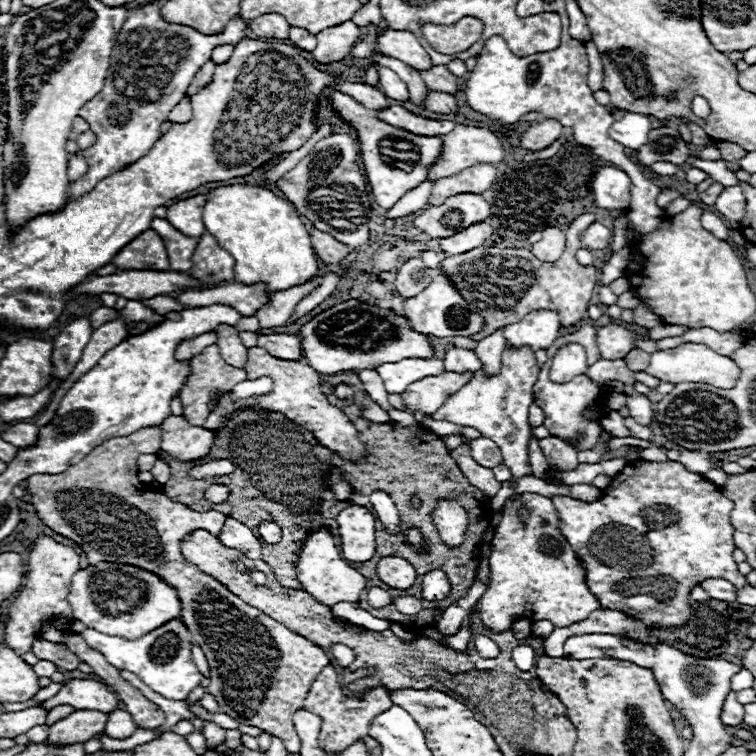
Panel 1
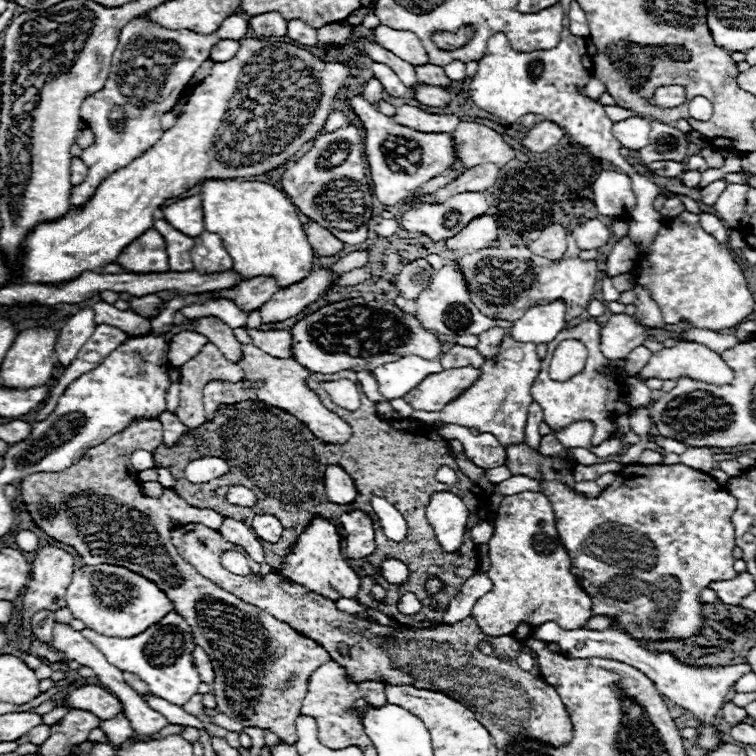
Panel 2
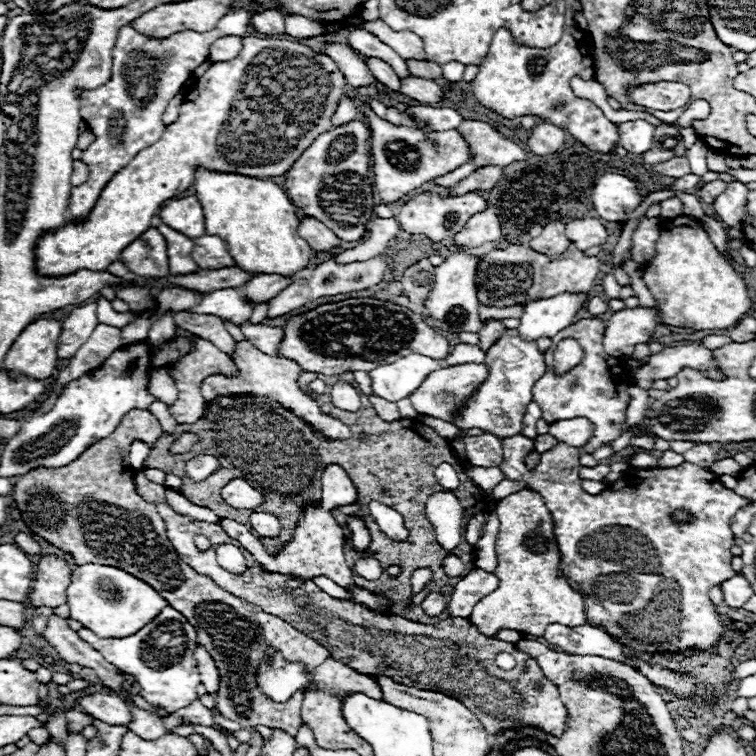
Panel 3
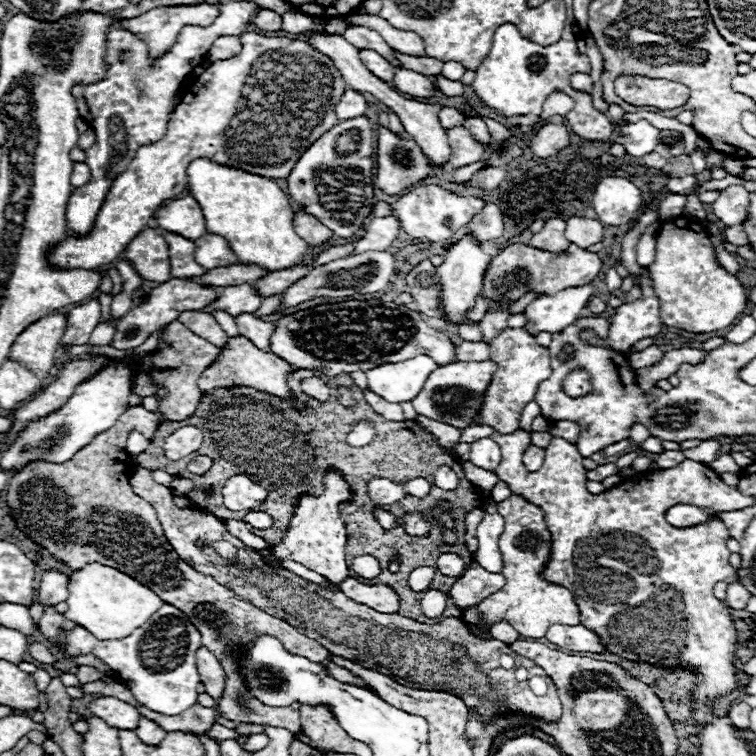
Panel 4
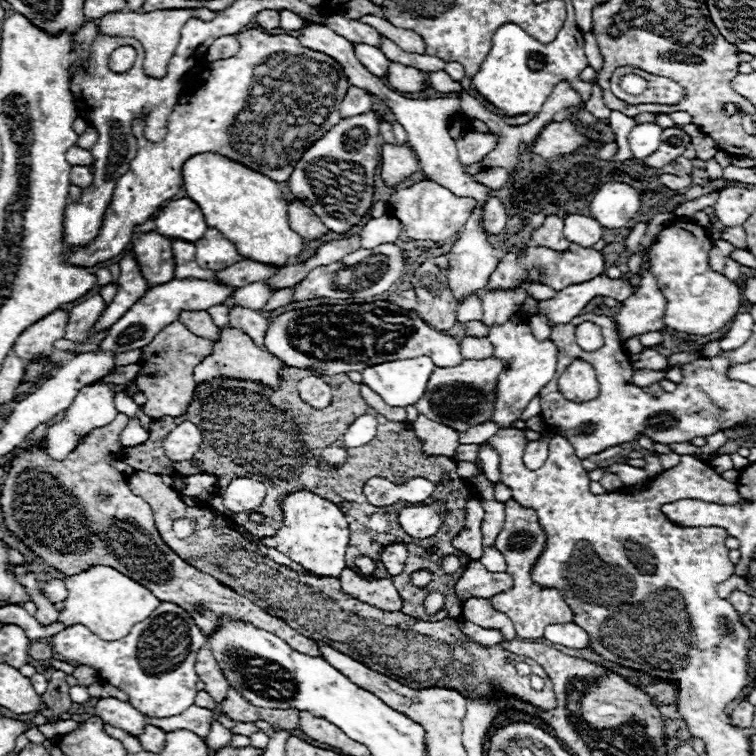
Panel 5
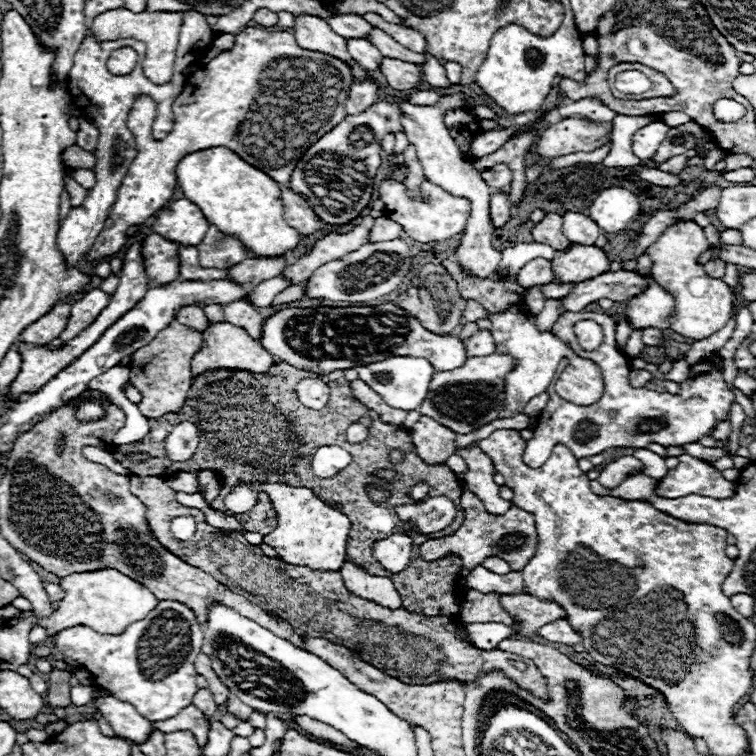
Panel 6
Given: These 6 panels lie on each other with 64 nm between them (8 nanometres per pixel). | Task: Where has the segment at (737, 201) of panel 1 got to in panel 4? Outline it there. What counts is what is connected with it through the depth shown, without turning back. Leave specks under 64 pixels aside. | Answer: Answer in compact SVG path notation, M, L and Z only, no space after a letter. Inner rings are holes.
M728 186L720 192L716 202L712 204L714 214L726 226L742 224L748 218L750 208L750 192L744 186Z

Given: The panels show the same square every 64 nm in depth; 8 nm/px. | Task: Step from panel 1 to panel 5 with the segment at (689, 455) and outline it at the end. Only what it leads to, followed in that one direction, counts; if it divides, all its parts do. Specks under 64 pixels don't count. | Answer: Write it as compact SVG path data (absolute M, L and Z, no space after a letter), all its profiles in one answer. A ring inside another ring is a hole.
M720 430L720 432L716 432L716 434L712 434L712 436L708 436L708 444L706 446L702 446L702 452L716 452L724 442L728 440L728 436L726 436L726 430Z

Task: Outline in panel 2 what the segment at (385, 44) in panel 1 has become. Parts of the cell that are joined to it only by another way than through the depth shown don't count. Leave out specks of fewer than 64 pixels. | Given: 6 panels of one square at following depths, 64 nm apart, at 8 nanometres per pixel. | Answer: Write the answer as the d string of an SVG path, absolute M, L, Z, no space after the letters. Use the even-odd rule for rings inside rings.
M378 24L372 32L374 32L374 40L380 46L384 46L386 50L394 52L398 58L402 58L410 64L426 64L428 62L428 54L422 48L422 42L414 32L392 30L384 24Z

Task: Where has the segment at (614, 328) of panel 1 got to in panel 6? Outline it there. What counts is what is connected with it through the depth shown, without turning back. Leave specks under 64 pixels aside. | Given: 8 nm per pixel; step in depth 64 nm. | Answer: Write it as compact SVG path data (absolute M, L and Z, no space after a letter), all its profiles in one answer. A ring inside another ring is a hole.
M656 282L650 284L648 292L642 292L640 296L630 298L626 316L634 324L634 328L646 328L654 326L660 330L670 328L670 314L674 310L674 296L666 292Z

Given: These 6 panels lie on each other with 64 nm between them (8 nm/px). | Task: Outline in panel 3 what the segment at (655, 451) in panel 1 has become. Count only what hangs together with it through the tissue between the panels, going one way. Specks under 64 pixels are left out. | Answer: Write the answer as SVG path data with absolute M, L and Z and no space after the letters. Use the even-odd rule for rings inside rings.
M640 452L632 458L630 462L634 468L656 468L658 466L658 460L650 454L650 452Z

